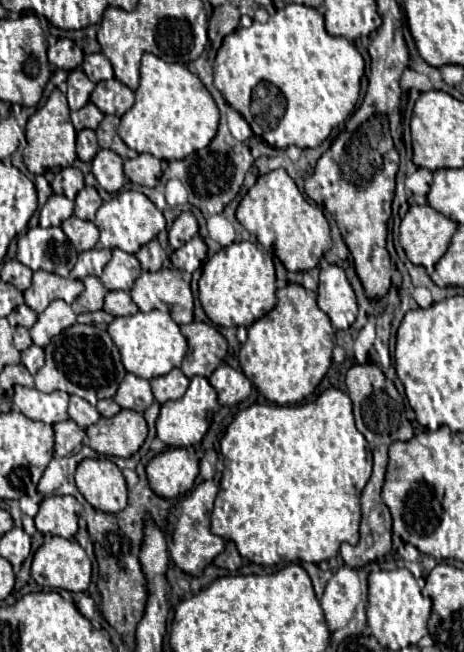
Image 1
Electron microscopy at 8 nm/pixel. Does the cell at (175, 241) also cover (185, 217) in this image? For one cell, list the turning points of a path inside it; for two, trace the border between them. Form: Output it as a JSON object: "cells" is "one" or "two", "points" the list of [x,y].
{"cells":"one","points":[[172,239]]}

